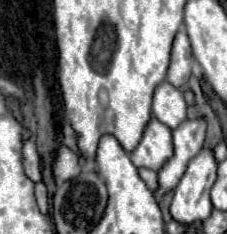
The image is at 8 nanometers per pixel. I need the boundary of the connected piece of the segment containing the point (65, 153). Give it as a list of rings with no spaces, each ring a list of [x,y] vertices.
[[[59,147],[53,171],[55,171],[57,183],[63,183],[63,179],[73,179],[81,171],[77,155],[71,149],[67,149],[67,147]]]

